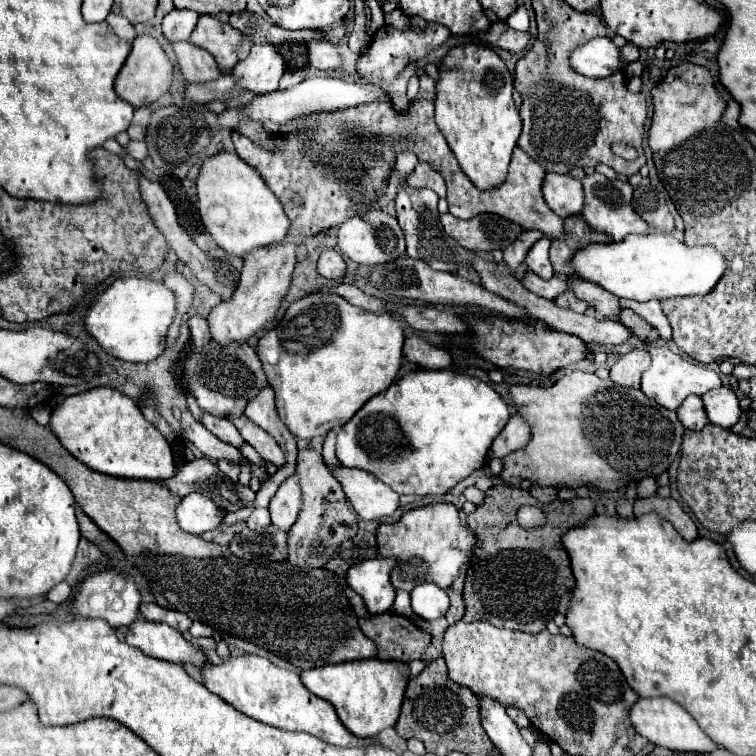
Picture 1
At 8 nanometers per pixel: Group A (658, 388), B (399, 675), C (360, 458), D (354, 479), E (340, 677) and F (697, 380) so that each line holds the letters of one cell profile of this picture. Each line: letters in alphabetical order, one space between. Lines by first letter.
A F
B E
C
D

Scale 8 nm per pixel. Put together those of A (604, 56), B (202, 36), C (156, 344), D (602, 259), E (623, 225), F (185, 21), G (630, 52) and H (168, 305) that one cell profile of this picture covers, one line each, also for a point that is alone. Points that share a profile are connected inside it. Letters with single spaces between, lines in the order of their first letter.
A
B
C H
D
E
F
G

